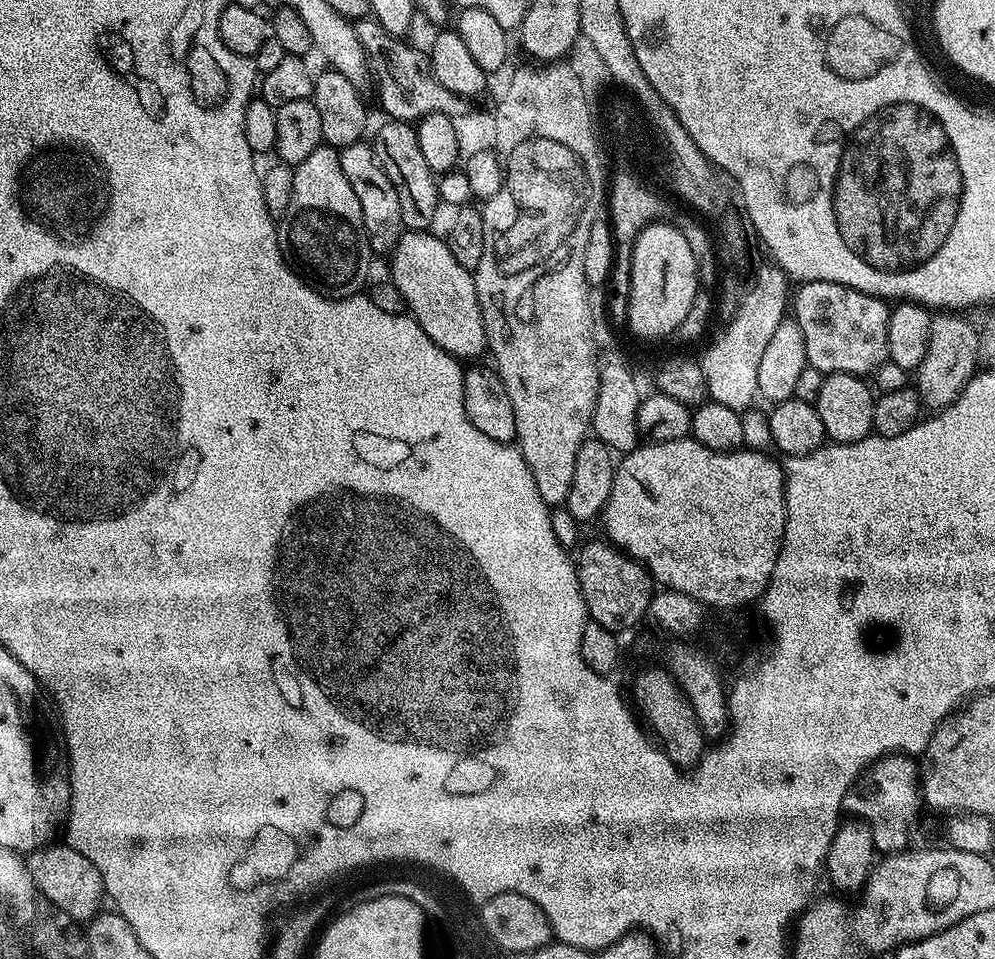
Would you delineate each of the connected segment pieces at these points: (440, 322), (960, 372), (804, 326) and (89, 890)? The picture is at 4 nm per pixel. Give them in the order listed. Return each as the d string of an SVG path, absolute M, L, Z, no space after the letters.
M428 230L405 231L392 259L390 279L398 286L407 311L420 323L422 330L457 360L479 361L476 359L485 355L488 335L478 302L476 277L454 258L454 254L450 254L447 239L434 237Z
M940 312L933 315L926 355L914 376L914 384L923 405L932 407L932 410L952 405L972 380L979 365L979 331L977 327L960 317L963 315L959 313L948 313Z
M809 280L795 289L790 308L804 340L804 359L818 371L867 377L888 359L887 299L871 296L838 282Z
M56 842L27 853L26 863L37 890L53 908L64 911L76 922L87 922L101 911L100 903L106 900L102 874L98 866L94 866L90 858L78 854L78 850L68 847L67 843Z

